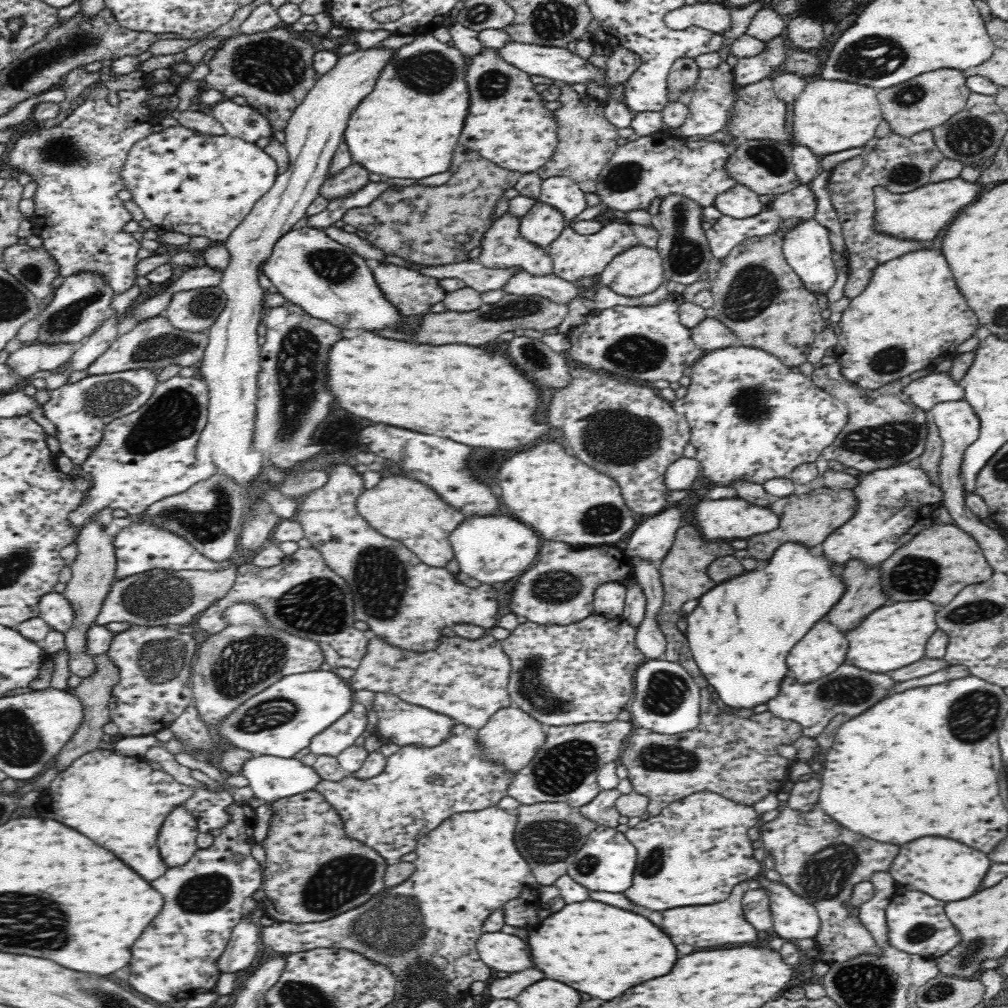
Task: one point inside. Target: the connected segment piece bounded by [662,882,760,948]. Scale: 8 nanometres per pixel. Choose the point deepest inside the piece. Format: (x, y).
(704, 926)

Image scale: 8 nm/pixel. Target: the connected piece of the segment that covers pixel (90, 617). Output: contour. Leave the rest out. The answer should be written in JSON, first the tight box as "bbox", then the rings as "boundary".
{"bbox":[63,520,115,677],"boundary":[[[89,520],[82,527],[78,528],[75,534],[77,555],[70,565],[72,578],[66,584],[63,592],[68,602],[74,607],[74,624],[65,632],[65,651],[70,655],[70,671],[72,671],[72,674],[77,674],[81,677],[92,674],[96,669],[93,658],[85,655],[85,634],[90,628],[91,622],[98,616],[102,603],[115,582],[115,536],[108,534],[106,529],[98,520]]]}

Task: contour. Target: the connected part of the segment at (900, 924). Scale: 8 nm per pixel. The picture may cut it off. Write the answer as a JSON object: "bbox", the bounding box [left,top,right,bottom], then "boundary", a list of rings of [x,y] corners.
{"bbox":[885,891,962,961],"boundary":[[[907,891],[894,896],[885,910],[887,942],[894,950],[935,961],[948,954],[962,942],[962,934],[948,918],[945,906],[946,902],[920,891]]]}

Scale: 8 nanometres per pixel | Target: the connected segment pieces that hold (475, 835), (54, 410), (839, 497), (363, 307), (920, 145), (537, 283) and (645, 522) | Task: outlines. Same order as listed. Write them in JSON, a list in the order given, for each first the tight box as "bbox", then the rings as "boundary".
[{"bbox":[260,806,530,1004],"boundary":[[[500,806],[453,814],[417,842],[415,852],[418,856],[413,862],[416,871],[403,884],[385,889],[372,901],[366,902],[366,905],[321,922],[276,921],[271,926],[260,927],[260,938],[266,946],[284,955],[312,950],[314,947],[355,950],[378,963],[390,966],[396,976],[414,974],[418,966],[430,964],[448,980],[445,998],[456,1004],[470,996],[471,984],[488,982],[494,975],[489,966],[482,962],[475,947],[484,934],[482,926],[486,918],[506,900],[516,898],[530,884],[530,866],[514,842],[516,824],[517,812]]]},{"bbox":[43,370,157,464],"boundary":[[[125,370],[122,372],[89,375],[78,382],[50,391],[50,400],[43,405],[45,416],[58,427],[60,454],[73,463],[82,464],[90,450],[98,446],[103,430],[116,418],[136,412],[152,397],[157,386],[156,372],[152,370]]]},{"bbox":[747,485,858,560],"boundary":[[[826,485],[806,488],[799,494],[771,500],[771,509],[779,517],[778,528],[750,536],[747,539],[747,551],[752,557],[768,560],[770,554],[786,540],[800,540],[808,546],[820,546],[832,532],[845,526],[858,510],[858,495],[852,489],[837,489]]]},{"bbox":[262,226,412,332],"boundary":[[[308,226],[290,230],[276,242],[262,272],[290,303],[302,308],[312,318],[330,322],[338,328],[400,332],[412,326],[398,306],[388,301],[366,259],[350,247],[334,242],[322,230]]]},{"bbox":[828,129,944,298],"boundary":[[[932,129],[921,130],[909,137],[903,137],[894,131],[886,136],[871,138],[862,152],[850,160],[837,164],[830,173],[828,189],[831,203],[837,212],[842,225],[847,253],[847,281],[843,288],[843,296],[856,298],[869,283],[874,269],[886,261],[900,257],[910,250],[918,250],[922,246],[932,248],[930,242],[910,242],[878,234],[873,231],[873,214],[875,213],[875,192],[877,188],[886,188],[894,193],[917,190],[930,184],[933,168],[944,160],[944,153],[934,142]]]},{"bbox":[501,269,578,303],"boundary":[[[516,269],[501,288],[506,294],[518,296],[540,295],[551,301],[569,303],[573,296],[577,296],[578,287],[566,279],[552,273],[547,275],[533,275],[524,269]]]},{"bbox":[624,505,682,563],"boundary":[[[672,505],[656,515],[640,519],[640,524],[628,538],[624,552],[638,555],[654,563],[660,562],[670,550],[675,534],[682,527],[682,510]]]}]

